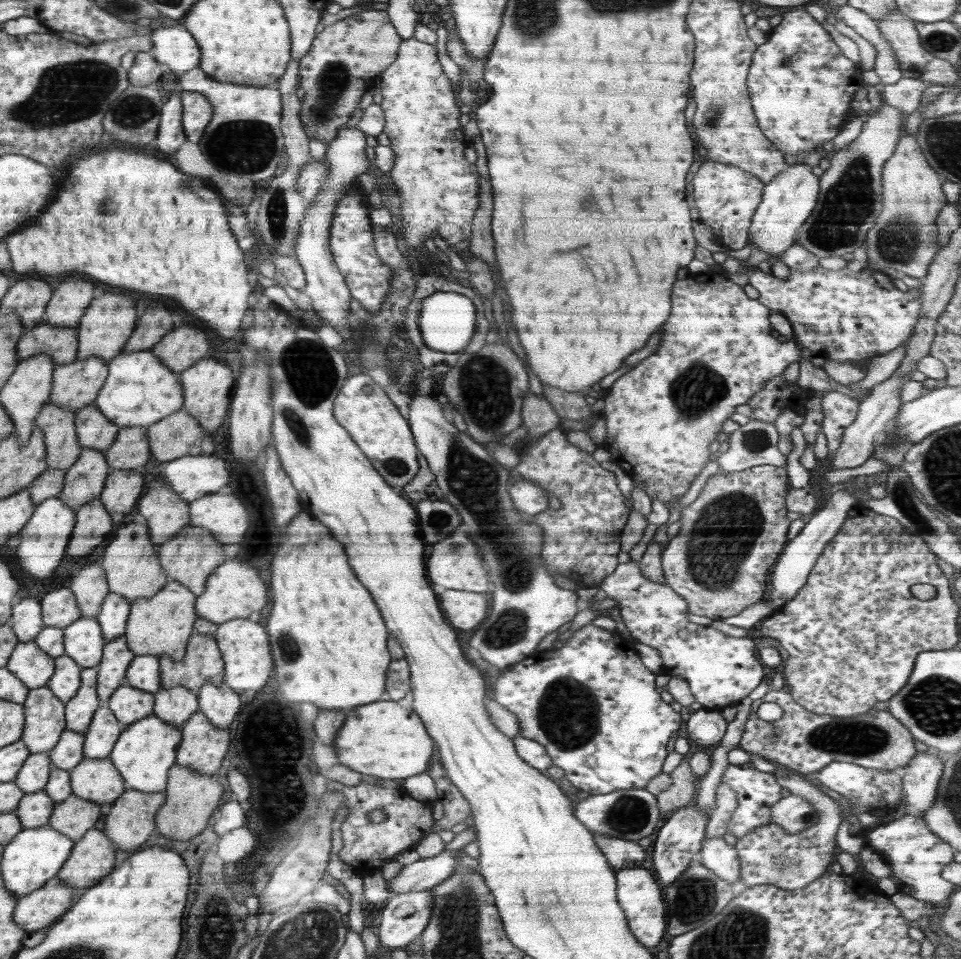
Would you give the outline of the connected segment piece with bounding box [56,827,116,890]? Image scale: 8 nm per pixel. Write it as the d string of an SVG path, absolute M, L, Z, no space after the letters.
M90 828L76 841L72 854L56 877L78 890L86 890L114 868L114 841L104 831Z

